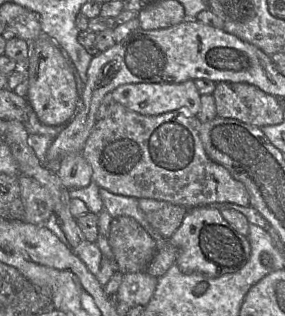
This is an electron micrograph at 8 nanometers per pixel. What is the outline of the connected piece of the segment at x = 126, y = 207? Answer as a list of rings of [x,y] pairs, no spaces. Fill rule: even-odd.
[[[100,188],[100,196],[104,209],[112,216],[127,216],[138,222],[157,242],[158,249],[166,240],[153,229],[147,220],[146,214],[140,209],[138,199],[122,195],[116,195],[106,189]]]

